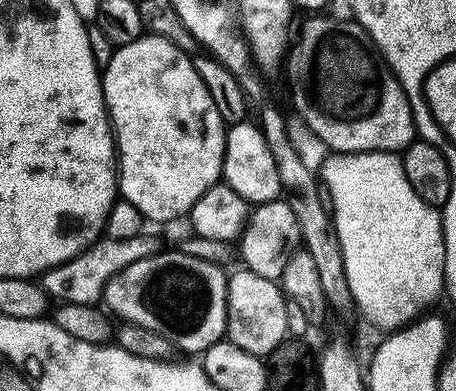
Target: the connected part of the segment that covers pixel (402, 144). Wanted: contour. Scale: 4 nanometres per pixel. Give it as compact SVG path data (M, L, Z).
M385 78L385 102L381 102L381 110L373 114L373 118L365 118L365 122L325 122L325 118L317 118L313 110L309 110L309 118L304 122L308 129L313 129L313 134L325 146L330 146L330 151L338 154L364 154L366 152L384 152L397 154L404 152L418 137L417 126L413 123L413 109L403 92L397 78Z

